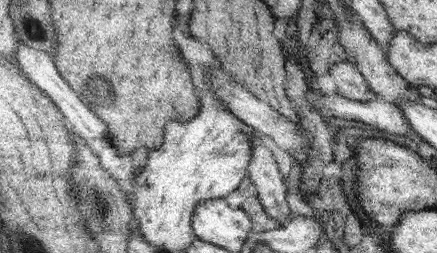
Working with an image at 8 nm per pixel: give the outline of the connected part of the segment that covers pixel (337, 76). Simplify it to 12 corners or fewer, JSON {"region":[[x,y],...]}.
{"region":[[339,62],[330,70],[336,92],[361,102],[377,93],[357,63]]}

